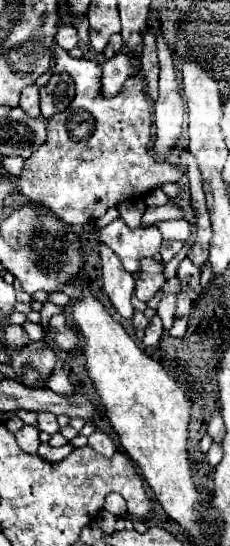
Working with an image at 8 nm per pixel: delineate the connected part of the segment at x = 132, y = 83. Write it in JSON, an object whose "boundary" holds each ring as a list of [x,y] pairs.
{"boundary":[[[60,46],[52,48],[56,58],[54,72],[64,70],[76,82],[72,108],[48,120],[48,138],[26,162],[20,174],[20,192],[60,216],[68,226],[88,224],[102,216],[110,206],[124,200],[146,196],[166,182],[180,182],[180,168],[168,158],[152,154],[152,110],[146,84],[140,76],[130,78],[114,96],[102,96],[102,70],[94,60],[72,58]]]}

